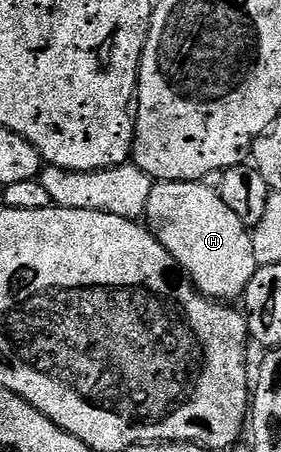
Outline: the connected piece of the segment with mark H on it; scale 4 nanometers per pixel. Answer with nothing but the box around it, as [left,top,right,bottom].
[144,181,259,303]

